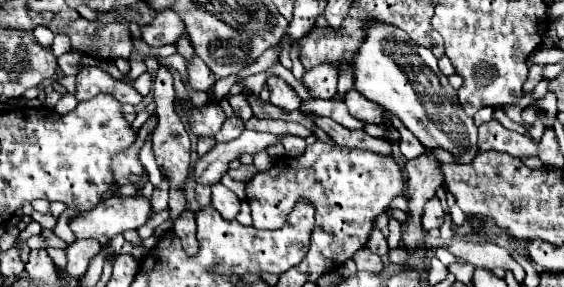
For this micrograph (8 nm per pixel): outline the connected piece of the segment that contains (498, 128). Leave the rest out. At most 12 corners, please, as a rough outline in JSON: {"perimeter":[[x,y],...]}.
{"perimeter":[[497,120],[479,126],[481,152],[515,158],[537,154],[537,142],[503,128]]}

